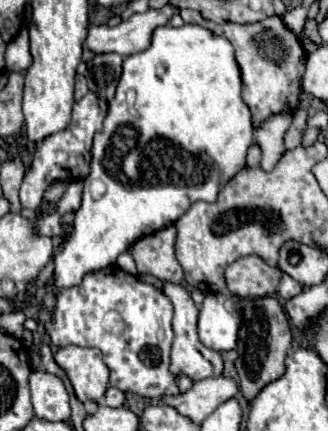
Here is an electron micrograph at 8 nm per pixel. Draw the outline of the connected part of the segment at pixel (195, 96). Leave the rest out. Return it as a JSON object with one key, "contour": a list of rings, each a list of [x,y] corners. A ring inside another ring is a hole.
{"contour":[[[184,24],[180,28],[160,26],[154,30],[150,48],[128,56],[122,68],[104,126],[94,136],[90,174],[84,180],[84,196],[82,206],[76,212],[74,234],[54,258],[52,290],[42,298],[42,308],[48,312],[56,306],[56,292],[60,292],[60,288],[72,288],[80,284],[88,272],[98,272],[100,268],[116,264],[116,258],[140,236],[172,226],[190,204],[198,200],[214,202],[222,186],[246,166],[246,150],[254,140],[250,108],[242,100],[240,68],[236,64],[234,48],[224,36],[216,36],[198,24]],[[212,170],[218,170],[218,184],[208,180]],[[92,180],[102,180],[106,184],[106,192],[98,200],[90,194]]]}

